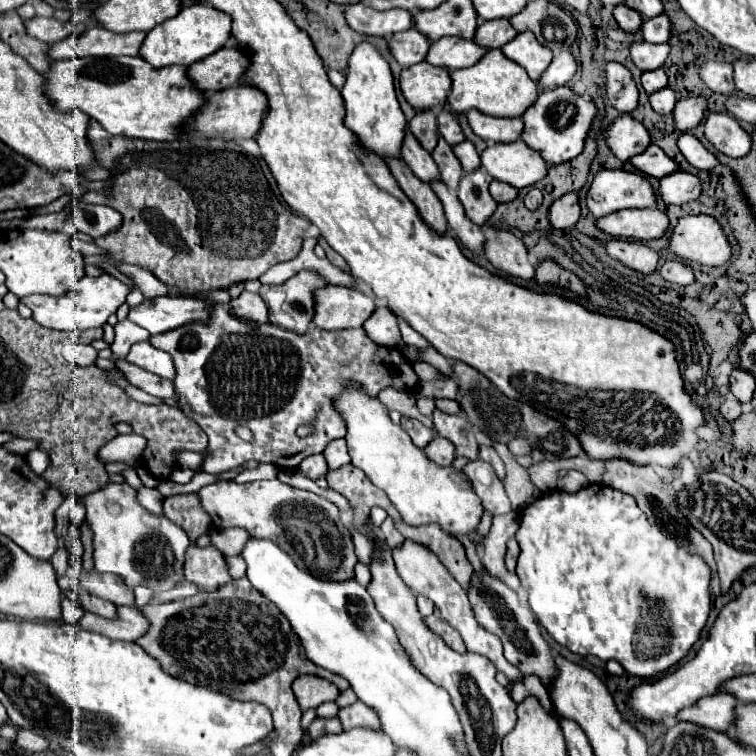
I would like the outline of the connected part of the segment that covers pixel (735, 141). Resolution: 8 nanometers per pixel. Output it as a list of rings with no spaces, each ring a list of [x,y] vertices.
[[[711,113],[705,121],[705,137],[719,153],[725,153],[733,159],[745,157],[745,153],[749,153],[751,137],[731,115]]]

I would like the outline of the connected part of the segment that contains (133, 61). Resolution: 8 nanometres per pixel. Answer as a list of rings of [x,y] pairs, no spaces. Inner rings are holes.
[[[83,57],[83,59],[63,59],[53,61],[49,73],[45,75],[47,85],[45,93],[55,103],[57,109],[69,111],[79,109],[87,113],[89,117],[97,119],[103,129],[107,129],[111,135],[125,135],[131,139],[151,139],[151,141],[173,141],[181,139],[177,137],[177,129],[181,127],[181,121],[205,101],[205,93],[189,81],[187,69],[183,65],[169,65],[165,69],[153,69],[147,61],[141,61],[141,57]]]

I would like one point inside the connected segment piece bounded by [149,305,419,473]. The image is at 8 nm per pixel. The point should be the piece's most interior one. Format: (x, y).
(271, 380)

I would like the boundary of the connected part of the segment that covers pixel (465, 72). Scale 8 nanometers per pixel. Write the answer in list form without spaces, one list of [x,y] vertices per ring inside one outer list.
[[[491,49],[477,65],[455,69],[451,73],[453,87],[447,103],[453,107],[453,113],[469,111],[471,107],[479,109],[485,115],[497,117],[521,117],[525,109],[537,99],[537,83],[521,69],[521,65],[509,61],[501,49]]]

